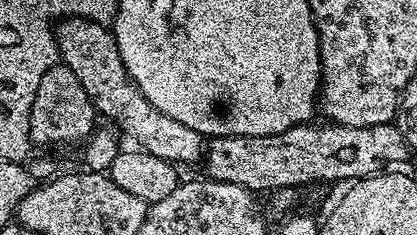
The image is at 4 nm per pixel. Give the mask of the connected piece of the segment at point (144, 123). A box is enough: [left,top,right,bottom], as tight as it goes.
[55,17,205,165]

